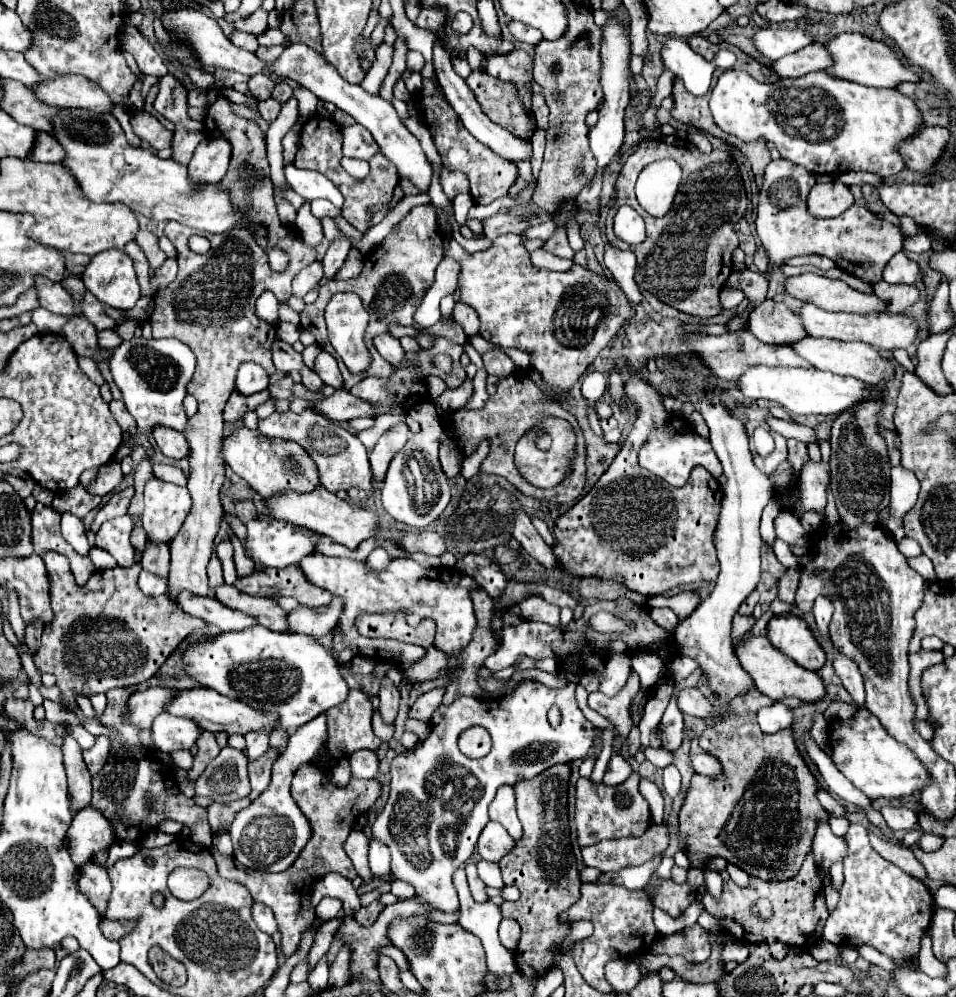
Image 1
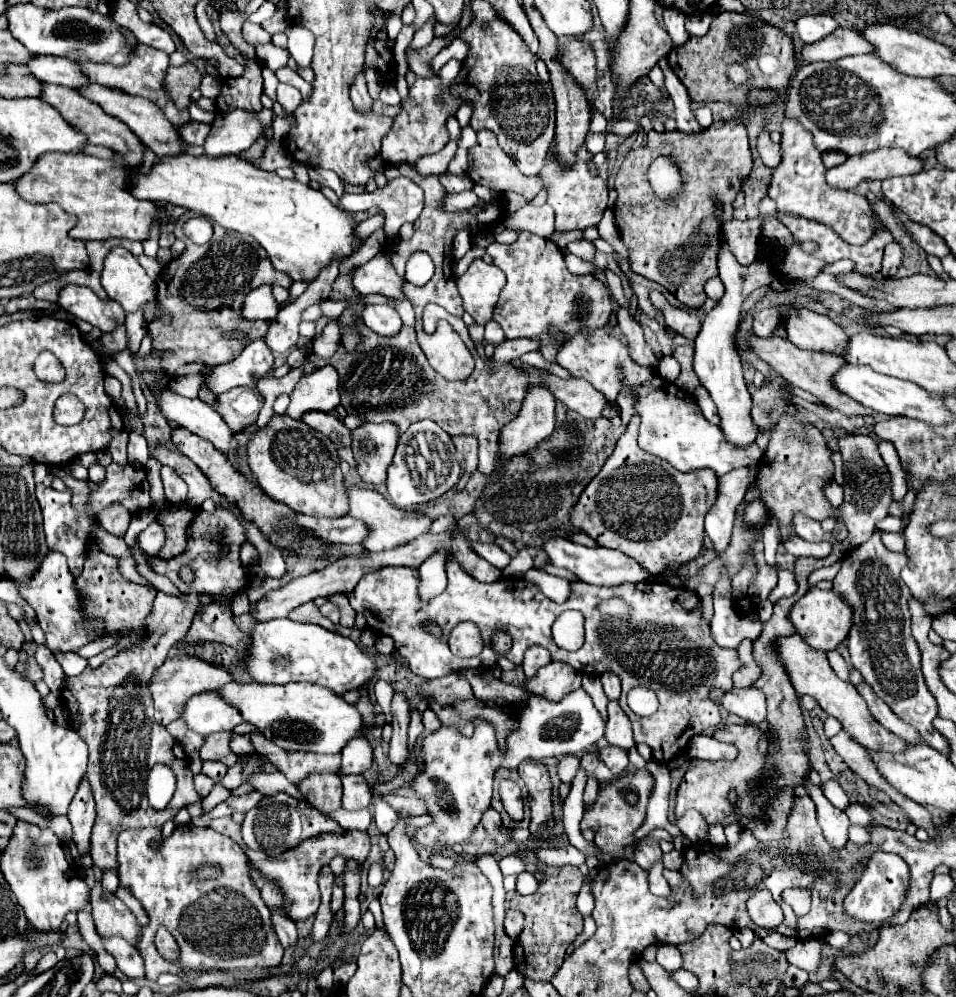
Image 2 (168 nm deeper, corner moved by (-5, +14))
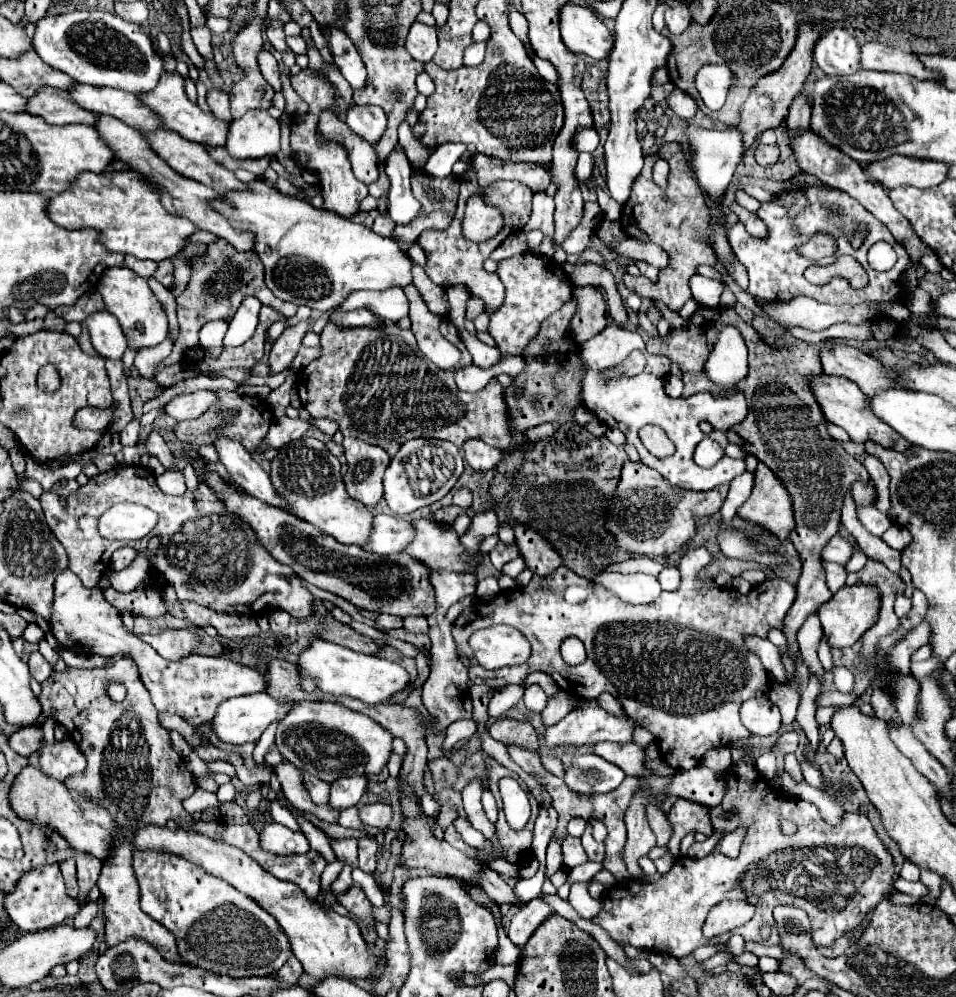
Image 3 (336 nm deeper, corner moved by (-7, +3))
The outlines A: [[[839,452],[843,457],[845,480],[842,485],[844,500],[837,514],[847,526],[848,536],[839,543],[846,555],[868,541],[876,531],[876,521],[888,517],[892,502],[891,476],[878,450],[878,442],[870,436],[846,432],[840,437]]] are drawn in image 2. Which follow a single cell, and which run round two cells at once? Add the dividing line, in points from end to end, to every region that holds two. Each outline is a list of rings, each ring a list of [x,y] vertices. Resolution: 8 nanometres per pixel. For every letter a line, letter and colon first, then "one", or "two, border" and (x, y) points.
A: one

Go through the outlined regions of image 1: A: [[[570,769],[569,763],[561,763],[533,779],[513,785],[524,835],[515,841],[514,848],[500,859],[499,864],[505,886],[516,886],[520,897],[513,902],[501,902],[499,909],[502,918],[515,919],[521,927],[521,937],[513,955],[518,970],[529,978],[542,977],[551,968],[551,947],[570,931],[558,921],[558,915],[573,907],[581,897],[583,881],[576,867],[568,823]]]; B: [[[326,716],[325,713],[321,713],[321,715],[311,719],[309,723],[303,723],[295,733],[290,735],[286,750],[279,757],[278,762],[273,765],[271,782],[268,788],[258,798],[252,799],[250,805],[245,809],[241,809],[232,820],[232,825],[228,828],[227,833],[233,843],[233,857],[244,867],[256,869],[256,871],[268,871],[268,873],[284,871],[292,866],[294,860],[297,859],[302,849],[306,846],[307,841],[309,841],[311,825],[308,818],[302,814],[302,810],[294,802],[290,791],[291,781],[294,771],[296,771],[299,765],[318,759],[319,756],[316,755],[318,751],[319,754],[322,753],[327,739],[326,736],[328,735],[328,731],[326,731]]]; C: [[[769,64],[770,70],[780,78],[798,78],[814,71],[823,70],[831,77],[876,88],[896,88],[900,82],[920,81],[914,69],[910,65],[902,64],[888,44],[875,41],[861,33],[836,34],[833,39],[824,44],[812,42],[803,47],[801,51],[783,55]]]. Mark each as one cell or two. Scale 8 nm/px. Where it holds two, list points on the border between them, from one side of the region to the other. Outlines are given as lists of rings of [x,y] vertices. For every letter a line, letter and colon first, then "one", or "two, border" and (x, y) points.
A: one
B: one
C: two, border (823, 44), (822, 47), (830, 57), (830, 63), (822, 69)

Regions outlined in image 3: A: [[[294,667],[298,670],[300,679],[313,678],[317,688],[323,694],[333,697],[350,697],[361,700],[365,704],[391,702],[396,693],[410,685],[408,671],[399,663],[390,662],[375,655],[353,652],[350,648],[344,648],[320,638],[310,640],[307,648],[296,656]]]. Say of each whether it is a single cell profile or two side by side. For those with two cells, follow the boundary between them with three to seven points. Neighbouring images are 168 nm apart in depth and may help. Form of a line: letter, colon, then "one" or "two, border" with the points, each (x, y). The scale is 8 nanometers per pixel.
A: one

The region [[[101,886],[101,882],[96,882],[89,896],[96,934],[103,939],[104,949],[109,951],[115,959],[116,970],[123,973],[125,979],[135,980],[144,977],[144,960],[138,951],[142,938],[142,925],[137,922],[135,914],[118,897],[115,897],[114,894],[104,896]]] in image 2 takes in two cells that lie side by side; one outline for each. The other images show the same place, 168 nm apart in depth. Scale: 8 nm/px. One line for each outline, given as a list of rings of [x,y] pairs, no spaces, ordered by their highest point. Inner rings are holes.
[[[96,882],[89,899],[96,934],[102,939],[119,936],[132,948],[139,948],[142,938],[142,925],[137,922],[135,914],[114,894],[102,894],[101,882]]]
[[[119,936],[103,939],[102,942],[104,949],[109,951],[110,955],[115,959],[116,970],[123,973],[125,979],[135,980],[144,977],[144,960],[143,956],[139,954],[138,948],[132,948],[132,945],[128,945]]]

